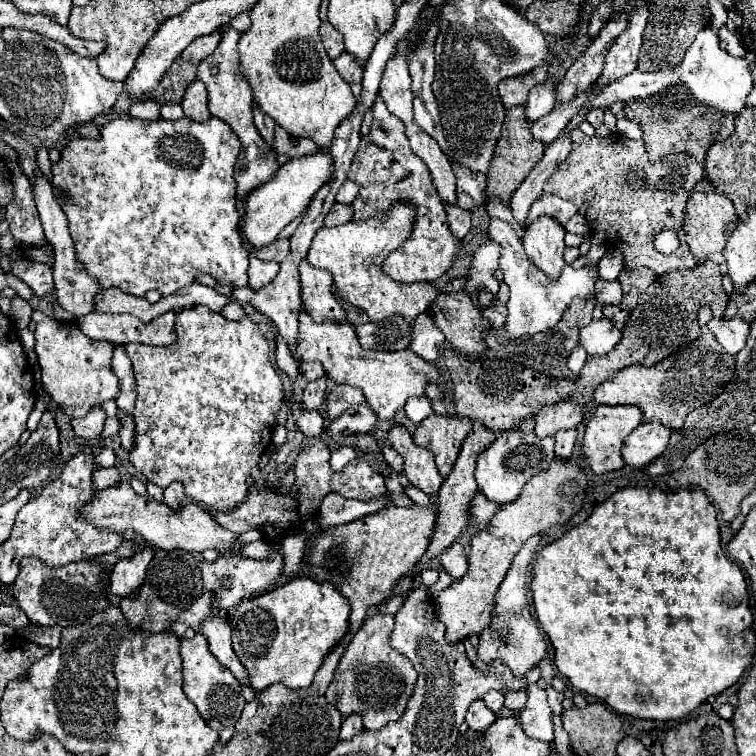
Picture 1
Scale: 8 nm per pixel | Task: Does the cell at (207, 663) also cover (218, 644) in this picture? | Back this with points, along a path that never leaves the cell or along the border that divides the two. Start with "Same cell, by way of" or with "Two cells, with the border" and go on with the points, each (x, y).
Two cells, with the border (198, 633), (205, 635), (209, 650), (225, 668), (228, 668), (233, 673), (233, 676), (237, 677), (242, 687)

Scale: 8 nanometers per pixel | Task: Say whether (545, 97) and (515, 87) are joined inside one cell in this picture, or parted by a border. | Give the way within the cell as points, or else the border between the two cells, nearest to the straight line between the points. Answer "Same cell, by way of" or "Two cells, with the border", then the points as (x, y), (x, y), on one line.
Two cells, with the border (523, 106), (527, 103), (530, 91), (535, 86), (539, 86), (539, 84), (542, 84), (543, 82), (546, 82), (548, 79), (551, 78)

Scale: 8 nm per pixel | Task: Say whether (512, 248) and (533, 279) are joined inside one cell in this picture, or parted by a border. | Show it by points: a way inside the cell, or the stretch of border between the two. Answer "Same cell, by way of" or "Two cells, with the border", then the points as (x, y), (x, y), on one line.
Same cell, by way of (527, 284)

